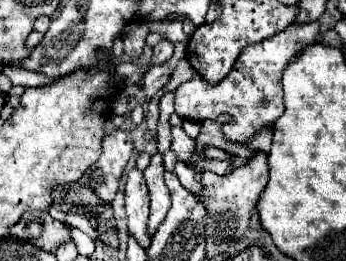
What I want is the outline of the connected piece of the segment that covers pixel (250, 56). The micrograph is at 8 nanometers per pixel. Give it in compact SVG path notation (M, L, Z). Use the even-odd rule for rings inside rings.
M308 21L308 23L292 23L284 31L276 33L270 39L264 39L262 43L254 43L244 47L240 53L236 65L228 73L226 79L222 79L218 85L208 85L200 75L194 75L190 81L182 83L174 91L174 107L176 113L182 119L192 121L204 121L204 119L216 119L218 115L230 115L232 121L224 123L224 135L234 143L248 143L258 131L272 129L276 119L284 113L284 101L282 101L282 73L286 65L292 61L292 57L300 55L304 47L318 41L320 23Z

